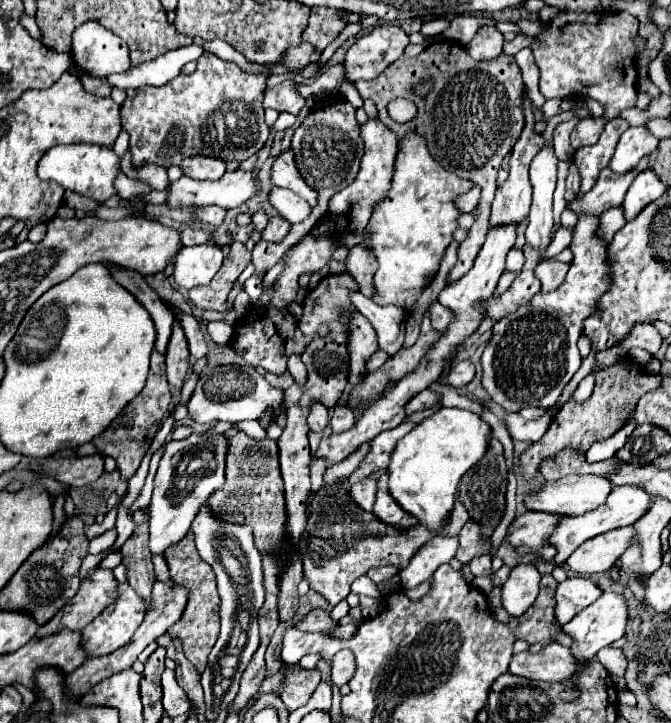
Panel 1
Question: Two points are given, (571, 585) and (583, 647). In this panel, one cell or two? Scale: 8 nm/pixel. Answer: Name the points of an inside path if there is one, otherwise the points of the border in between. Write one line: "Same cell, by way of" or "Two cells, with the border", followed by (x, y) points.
Two cells, with the border (562, 627), (569, 623), (580, 611), (592, 605), (594, 601), (597, 601), (604, 591)

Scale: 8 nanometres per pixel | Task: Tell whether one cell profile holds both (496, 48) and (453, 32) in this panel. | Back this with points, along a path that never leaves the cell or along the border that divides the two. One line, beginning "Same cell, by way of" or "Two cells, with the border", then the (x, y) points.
Two cells, with the border (468, 45), (468, 43), (474, 38), (474, 35), (477, 33), (477, 30), (480, 27), (497, 26)

